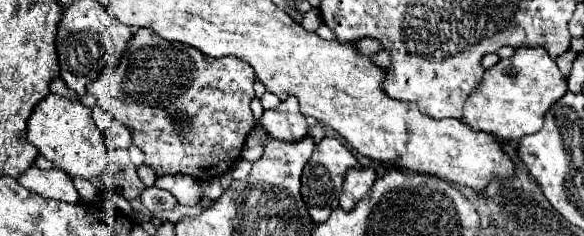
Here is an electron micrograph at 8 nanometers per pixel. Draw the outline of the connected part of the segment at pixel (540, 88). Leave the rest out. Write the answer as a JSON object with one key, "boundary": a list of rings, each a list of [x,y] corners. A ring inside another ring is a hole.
{"boundary":[[[519,47],[519,49],[515,49],[515,53],[509,59],[501,59],[495,67],[485,71],[479,87],[471,93],[469,101],[465,103],[465,123],[473,131],[485,131],[485,133],[497,135],[497,137],[507,139],[507,141],[517,141],[523,135],[537,133],[543,125],[543,115],[549,109],[549,105],[553,105],[553,101],[557,101],[565,93],[567,93],[567,81],[561,75],[557,63],[545,53],[545,49]]]}

